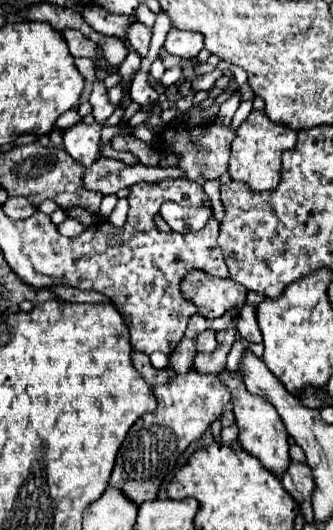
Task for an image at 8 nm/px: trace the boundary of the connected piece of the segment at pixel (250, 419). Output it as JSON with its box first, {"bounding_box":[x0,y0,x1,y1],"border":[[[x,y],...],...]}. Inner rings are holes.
{"bounding_box":[222,370,290,476],"border":[[[224,370],[222,374],[222,380],[226,380],[226,386],[230,388],[230,394],[234,396],[234,402],[232,402],[232,408],[234,408],[234,416],[236,416],[236,424],[240,428],[240,436],[238,436],[238,442],[242,444],[242,448],[246,448],[250,454],[258,456],[258,460],[262,462],[262,466],[272,472],[274,476],[282,476],[288,466],[290,466],[290,454],[288,454],[288,432],[278,416],[278,412],[274,410],[274,406],[250,392],[246,392],[246,386],[242,384],[242,376],[238,372],[230,374],[228,370]]]}

